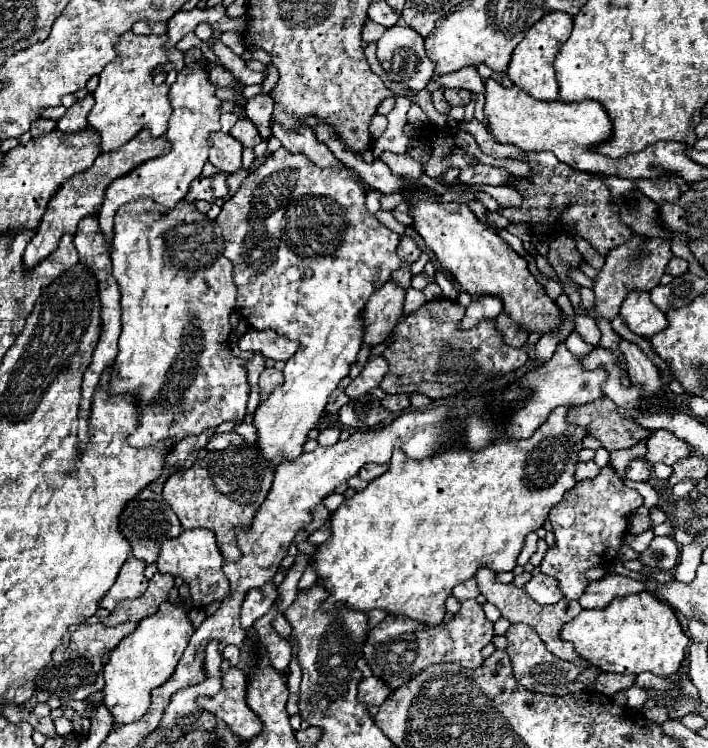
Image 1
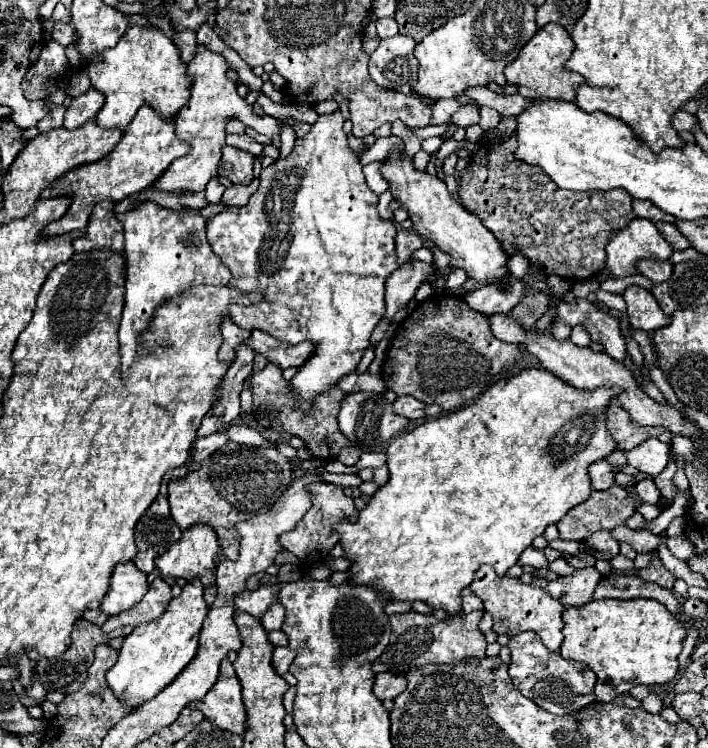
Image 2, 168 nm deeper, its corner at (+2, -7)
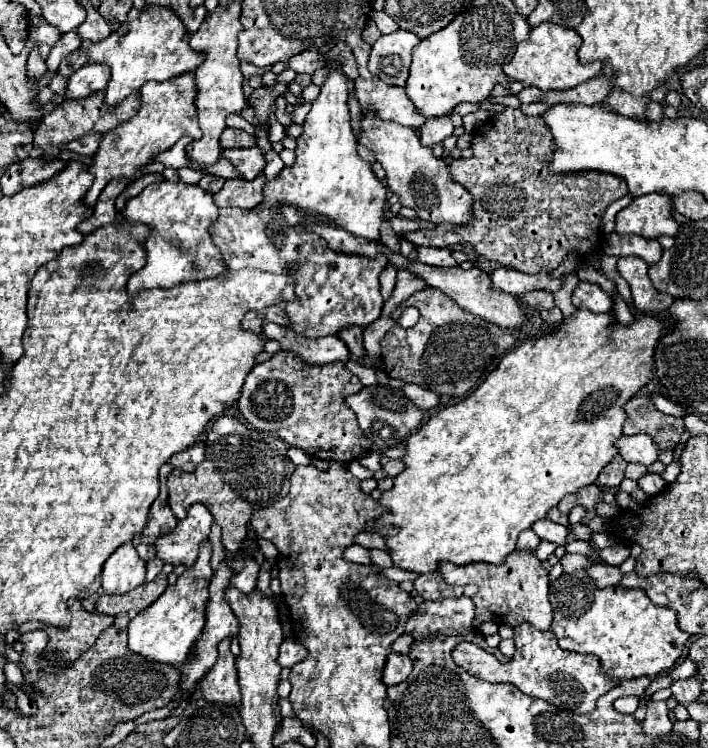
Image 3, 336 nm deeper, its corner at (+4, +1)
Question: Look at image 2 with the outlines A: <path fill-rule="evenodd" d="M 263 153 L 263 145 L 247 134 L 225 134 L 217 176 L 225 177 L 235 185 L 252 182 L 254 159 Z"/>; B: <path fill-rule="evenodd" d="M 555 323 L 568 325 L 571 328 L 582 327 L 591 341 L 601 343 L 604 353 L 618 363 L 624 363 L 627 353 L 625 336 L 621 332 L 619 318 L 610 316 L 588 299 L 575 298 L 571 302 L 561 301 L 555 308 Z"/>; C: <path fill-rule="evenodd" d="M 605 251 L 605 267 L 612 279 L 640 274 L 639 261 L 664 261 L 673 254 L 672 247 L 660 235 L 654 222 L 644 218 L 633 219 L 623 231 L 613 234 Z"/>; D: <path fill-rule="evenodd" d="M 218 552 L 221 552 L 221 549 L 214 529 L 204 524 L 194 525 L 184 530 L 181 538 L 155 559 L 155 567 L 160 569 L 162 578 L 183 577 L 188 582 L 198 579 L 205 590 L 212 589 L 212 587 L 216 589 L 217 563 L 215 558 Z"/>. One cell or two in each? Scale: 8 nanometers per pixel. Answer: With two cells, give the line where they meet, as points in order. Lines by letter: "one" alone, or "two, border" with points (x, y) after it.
A: two, border (225, 145), (246, 150), (255, 157)
B: one
C: one
D: one

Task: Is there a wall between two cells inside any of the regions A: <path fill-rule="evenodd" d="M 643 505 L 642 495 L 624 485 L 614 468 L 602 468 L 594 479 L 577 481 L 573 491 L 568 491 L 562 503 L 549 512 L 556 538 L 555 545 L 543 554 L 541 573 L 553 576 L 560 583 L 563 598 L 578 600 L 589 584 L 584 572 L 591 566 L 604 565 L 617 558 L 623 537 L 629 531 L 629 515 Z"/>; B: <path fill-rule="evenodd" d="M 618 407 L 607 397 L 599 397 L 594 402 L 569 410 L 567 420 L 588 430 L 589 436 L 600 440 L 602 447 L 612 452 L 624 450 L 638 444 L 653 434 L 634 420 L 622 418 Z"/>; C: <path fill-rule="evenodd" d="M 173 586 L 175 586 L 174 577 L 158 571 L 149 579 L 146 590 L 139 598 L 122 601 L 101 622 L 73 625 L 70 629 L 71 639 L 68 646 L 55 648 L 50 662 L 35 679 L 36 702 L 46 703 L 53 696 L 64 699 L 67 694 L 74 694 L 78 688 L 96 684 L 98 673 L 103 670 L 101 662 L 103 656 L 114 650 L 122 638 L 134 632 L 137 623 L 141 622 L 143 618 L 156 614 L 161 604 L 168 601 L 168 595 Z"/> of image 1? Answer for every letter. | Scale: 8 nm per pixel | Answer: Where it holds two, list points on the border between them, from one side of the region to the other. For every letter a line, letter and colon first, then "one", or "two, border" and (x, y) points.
A: one
B: one
C: two, border (100, 622), (109, 626), (128, 620), (136, 623)

